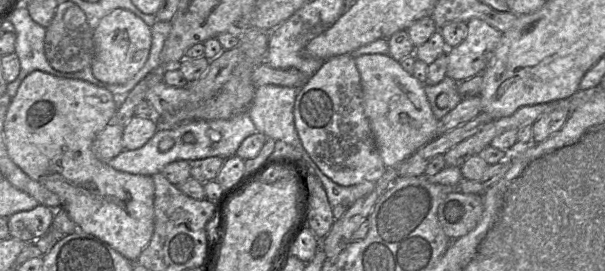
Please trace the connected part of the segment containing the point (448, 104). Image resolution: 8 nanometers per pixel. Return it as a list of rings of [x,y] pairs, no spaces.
[[[448,76],[437,84],[424,84],[424,90],[434,116],[439,120],[462,100],[458,92],[458,82]]]

